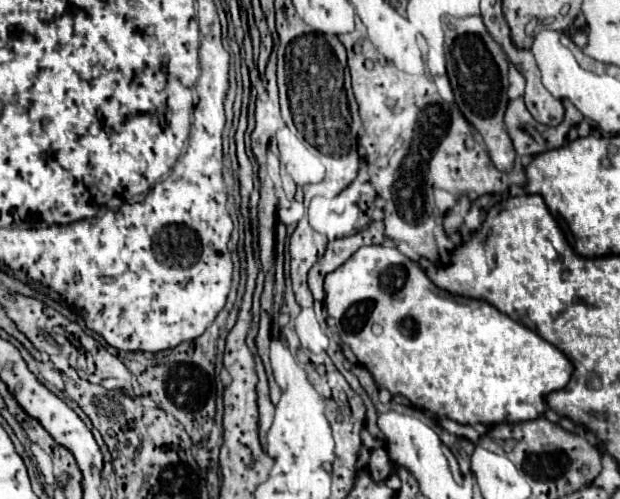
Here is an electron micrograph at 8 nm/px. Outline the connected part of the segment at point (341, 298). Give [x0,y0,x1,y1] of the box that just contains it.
[324,245,574,425]

